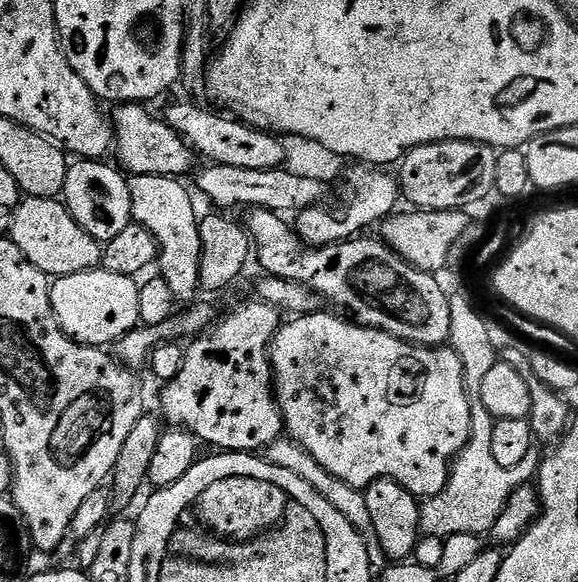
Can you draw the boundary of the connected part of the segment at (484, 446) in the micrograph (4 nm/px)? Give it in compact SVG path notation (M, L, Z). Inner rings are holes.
M479 400L470 401L469 411L471 412L471 432L469 433L469 443L464 446L461 453L453 459L449 472L449 483L434 498L426 498L421 502L421 532L422 535L433 534L437 538L449 538L457 533L473 533L485 536L490 533L492 526L499 520L500 513L503 512L508 498L517 490L518 486L524 486L534 481L539 465L536 457L529 457L515 468L503 468L491 452L491 432L495 419L483 408Z

